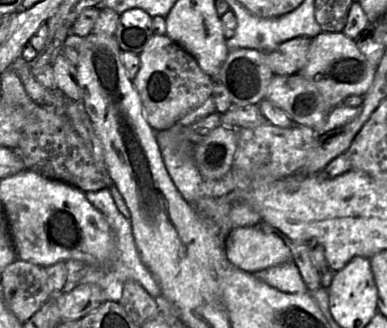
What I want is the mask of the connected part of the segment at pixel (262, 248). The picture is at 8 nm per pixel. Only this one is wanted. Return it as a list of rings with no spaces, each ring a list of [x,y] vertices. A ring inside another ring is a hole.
[[[256,226],[232,230],[224,251],[230,265],[251,273],[291,261],[291,250],[284,240]]]

